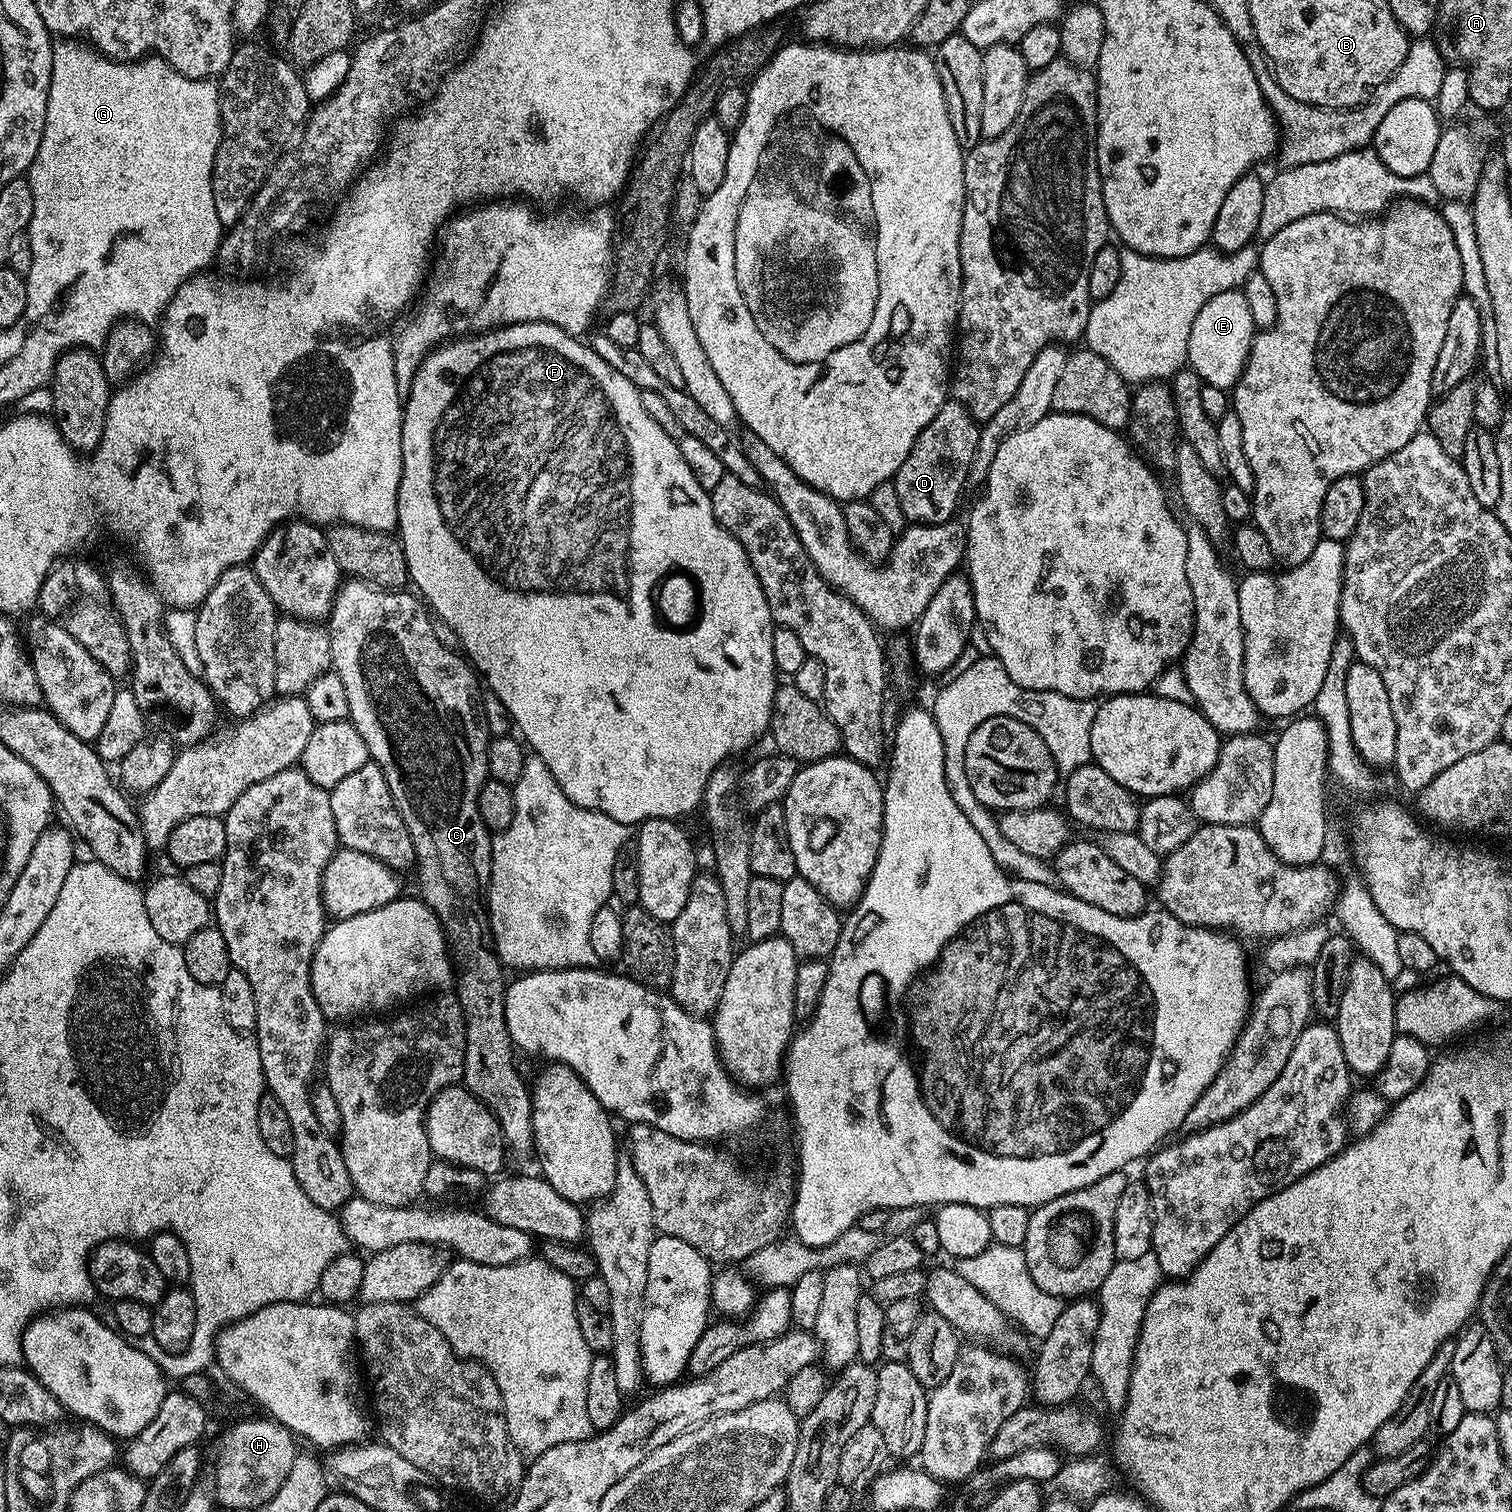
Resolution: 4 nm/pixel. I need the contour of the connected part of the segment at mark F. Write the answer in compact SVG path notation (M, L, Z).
M531 320L525 324L505 324L499 328L481 332L484 332L481 336L468 336L465 340L452 338L433 348L416 369L414 382L407 385L406 388L406 399L402 404L404 410L402 478L396 495L396 505L398 506L396 522L398 539L406 554L408 579L413 585L416 583L415 591L422 597L423 603L458 634L467 659L471 661L475 671L483 679L484 676L488 679L493 694L500 699L501 706L512 715L517 730L524 735L523 743L528 748L532 747L529 749L534 755L542 758L542 762L546 762L546 766L550 766L550 774L554 774L554 778L560 783L560 789L564 791L570 802L606 814L610 818L614 818L614 822L622 822L629 826L636 826L643 821L653 820L659 816L681 818L680 816L686 815L687 812L701 807L704 799L704 787L707 786L712 771L719 764L725 763L731 752L740 752L743 748L750 747L763 732L765 735L772 722L774 694L778 687L778 673L774 662L774 642L772 641L774 621L770 614L770 606L766 602L766 594L758 582L758 574L754 574L754 566L750 562L746 550L726 529L721 528L719 522L714 518L712 497L702 490L702 486L698 486L694 474L690 474L690 466L686 466L686 458L682 458L679 443L672 440L670 434L666 434L666 430L662 430L662 426L658 426L658 422L654 422L654 418L650 418L650 414L646 414L646 409L642 406L640 389L635 388L626 378L622 378L622 374L618 374L618 370L614 370L614 366L606 366L606 362L602 362L602 358L598 358L598 354L594 354L594 350L583 339L566 334L566 330L541 320Z

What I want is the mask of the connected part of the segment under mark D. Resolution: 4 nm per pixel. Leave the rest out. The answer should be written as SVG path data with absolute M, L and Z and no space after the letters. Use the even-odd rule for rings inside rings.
M951 398L945 400L944 405L934 414L930 426L918 434L910 454L906 454L906 462L896 472L894 485L896 484L896 502L900 506L900 512L912 524L945 524L957 514L956 507L960 504L960 495L964 487L969 487L968 475L974 462L974 454L978 450L981 425L969 414L966 406Z

